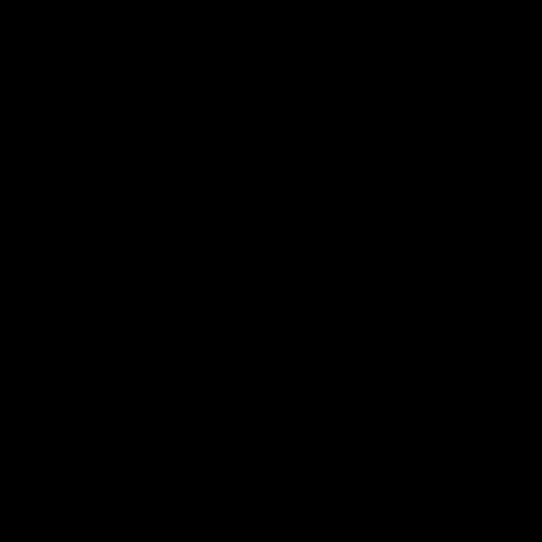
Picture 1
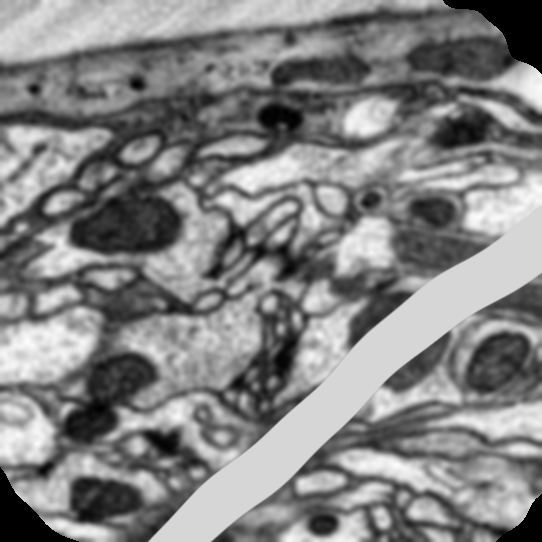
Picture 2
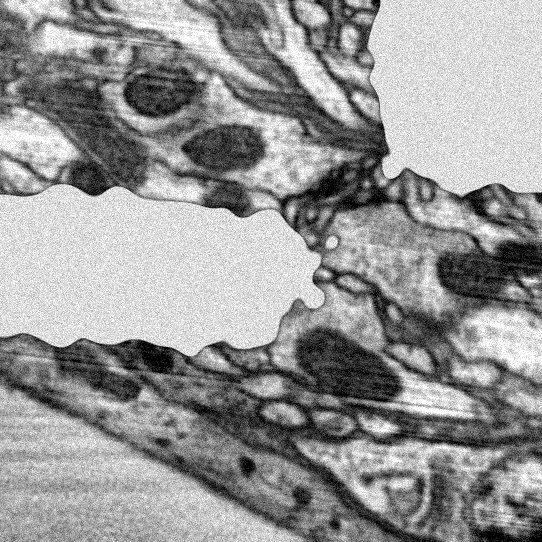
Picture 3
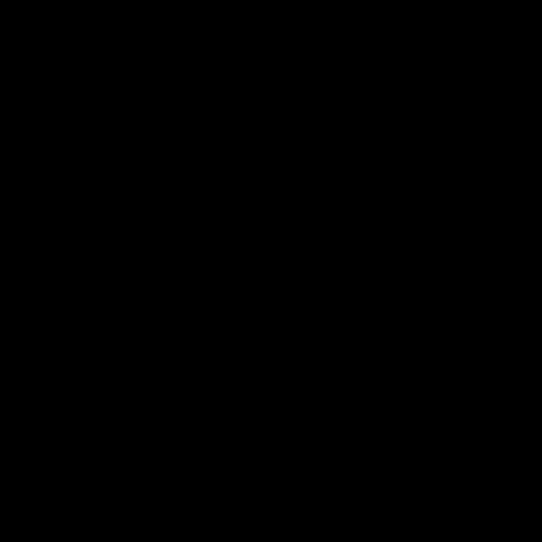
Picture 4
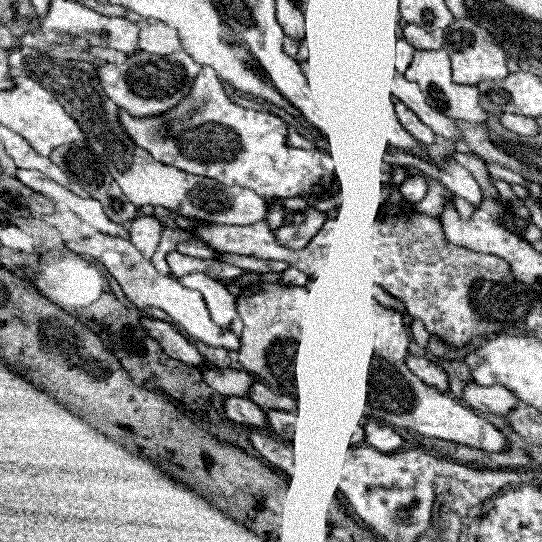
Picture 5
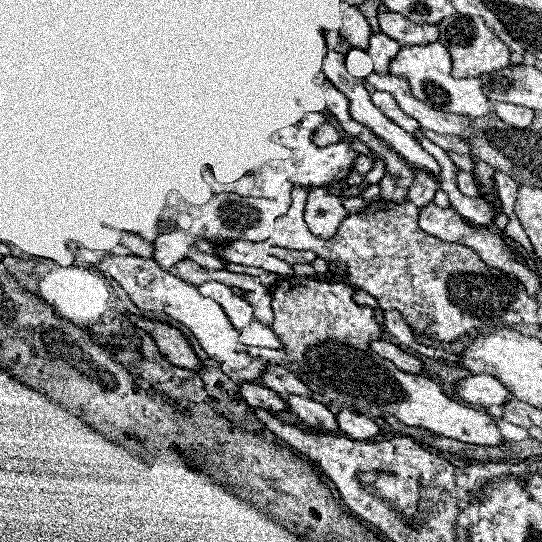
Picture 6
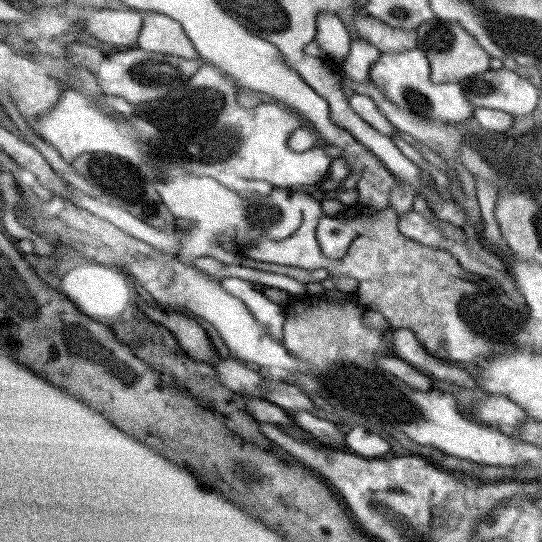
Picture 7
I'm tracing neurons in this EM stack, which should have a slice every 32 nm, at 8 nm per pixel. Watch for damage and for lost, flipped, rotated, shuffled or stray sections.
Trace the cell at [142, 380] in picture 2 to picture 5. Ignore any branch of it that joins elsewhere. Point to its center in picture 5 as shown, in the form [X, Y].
[458, 294]

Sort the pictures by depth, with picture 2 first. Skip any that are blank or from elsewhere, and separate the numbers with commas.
2, 3, 5, 6, 7

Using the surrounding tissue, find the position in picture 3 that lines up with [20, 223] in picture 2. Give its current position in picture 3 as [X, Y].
[427, 434]

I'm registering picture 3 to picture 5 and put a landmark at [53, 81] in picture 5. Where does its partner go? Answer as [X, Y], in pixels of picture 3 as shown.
[51, 105]

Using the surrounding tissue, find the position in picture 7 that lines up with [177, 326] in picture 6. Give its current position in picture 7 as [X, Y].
[198, 322]

